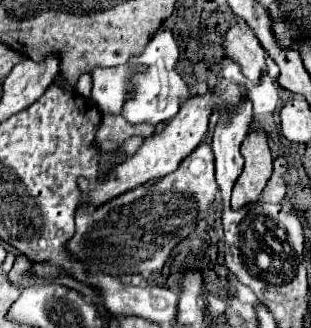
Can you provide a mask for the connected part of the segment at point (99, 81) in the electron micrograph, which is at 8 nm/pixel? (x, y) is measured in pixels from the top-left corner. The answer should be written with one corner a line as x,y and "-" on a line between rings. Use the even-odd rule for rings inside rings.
117,66
117,68
93,68
89,74
91,74
91,80
93,80
93,86
91,86
91,98
93,102
99,106
99,110
103,114
119,114
125,100
127,100
127,94
129,94
129,84
127,84
127,74
131,70
137,70
137,68
131,68
131,66

